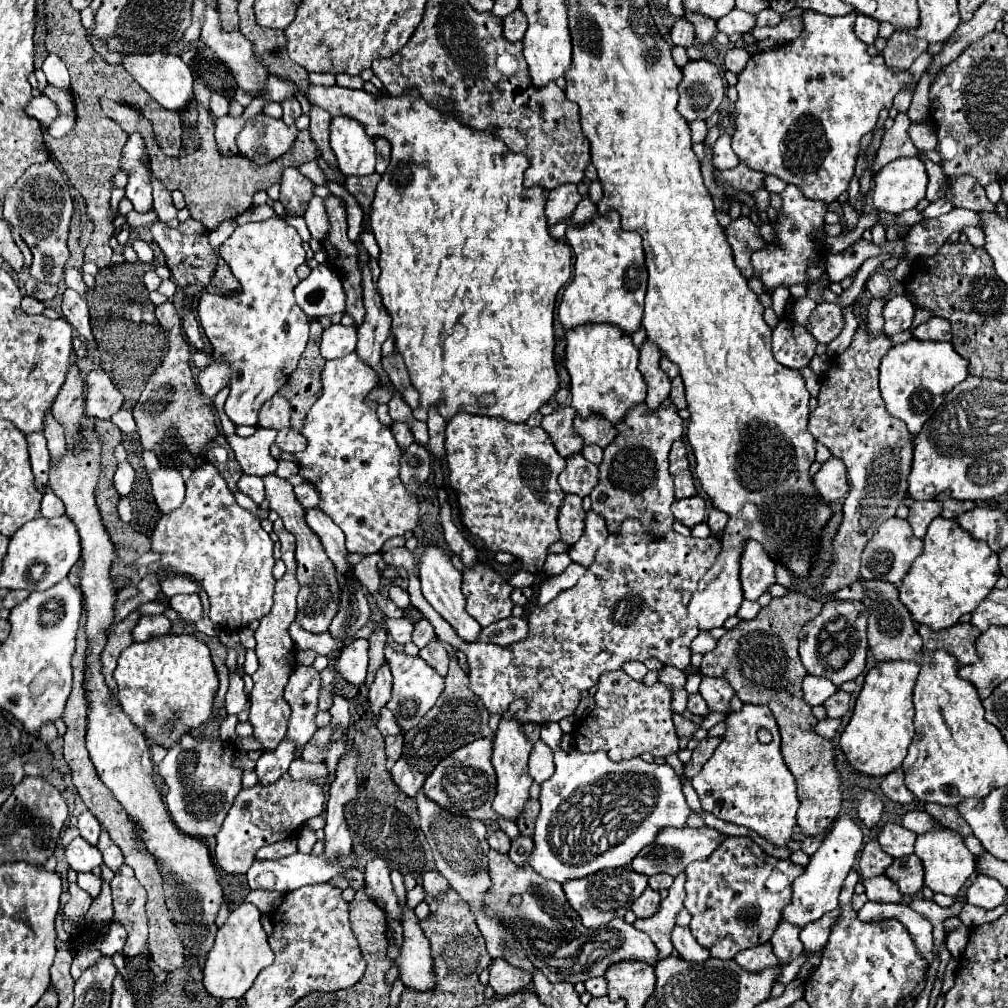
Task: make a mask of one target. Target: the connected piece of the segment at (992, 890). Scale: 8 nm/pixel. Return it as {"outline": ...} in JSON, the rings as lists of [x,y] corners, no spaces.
{"outline":[[[977,875],[975,883],[967,889],[967,903],[983,907],[983,909],[993,909],[997,907],[1005,897],[1005,887],[987,875]]]}

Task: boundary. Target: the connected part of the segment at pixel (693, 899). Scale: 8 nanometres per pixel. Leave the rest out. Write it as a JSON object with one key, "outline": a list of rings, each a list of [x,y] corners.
{"outline":[[[725,837],[723,843],[713,851],[713,855],[703,861],[691,863],[691,867],[687,867],[685,871],[685,909],[693,917],[689,925],[691,933],[717,959],[733,959],[743,949],[767,943],[781,921],[783,907],[791,901],[791,885],[799,875],[803,875],[803,871],[803,867],[791,861],[767,855],[751,837]]]}

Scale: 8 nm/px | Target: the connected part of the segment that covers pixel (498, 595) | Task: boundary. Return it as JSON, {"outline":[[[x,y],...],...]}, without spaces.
{"outline":[[[483,563],[463,571],[463,595],[467,599],[467,613],[481,627],[489,627],[511,615],[511,585]]]}

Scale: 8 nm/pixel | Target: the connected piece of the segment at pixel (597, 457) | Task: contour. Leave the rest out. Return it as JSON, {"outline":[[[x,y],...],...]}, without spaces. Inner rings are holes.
{"outline":[[[587,445],[583,449],[583,455],[585,455],[585,459],[589,459],[595,465],[601,465],[601,461],[603,461],[603,449],[599,449],[599,445]]]}

